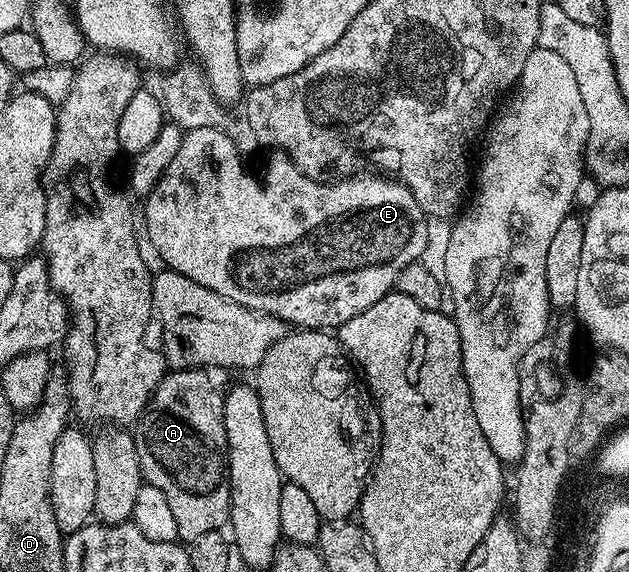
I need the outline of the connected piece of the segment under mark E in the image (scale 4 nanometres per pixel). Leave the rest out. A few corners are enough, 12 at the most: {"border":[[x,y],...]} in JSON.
{"border":[[186,131],[141,218],[164,267],[334,331],[422,259],[407,186],[263,179]]}

